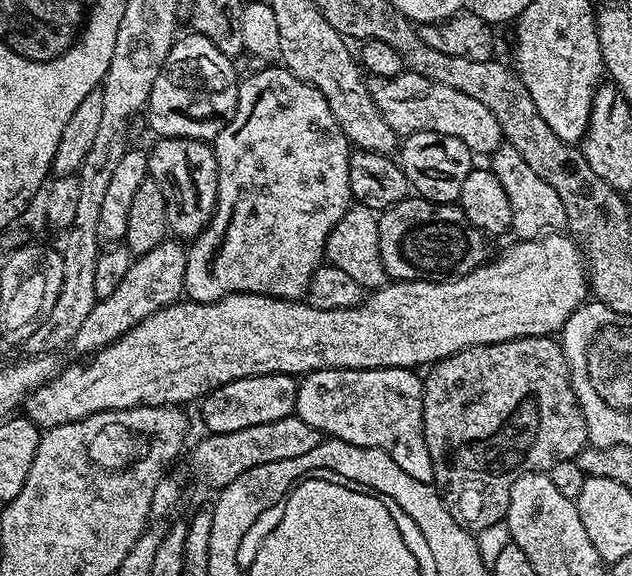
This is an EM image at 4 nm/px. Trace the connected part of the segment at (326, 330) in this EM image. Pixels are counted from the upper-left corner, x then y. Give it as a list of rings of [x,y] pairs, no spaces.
[[[554,231],[551,233],[546,233],[544,237],[540,239],[517,239],[514,240],[514,245],[510,247],[510,249],[505,249],[502,251],[501,254],[498,255],[497,261],[493,261],[493,259],[486,260],[485,264],[481,265],[475,271],[471,271],[466,275],[466,277],[451,277],[448,281],[399,281],[396,279],[390,280],[388,283],[381,286],[380,289],[374,289],[372,292],[368,294],[362,300],[361,304],[355,305],[353,307],[347,307],[346,309],[331,309],[331,310],[323,310],[319,307],[315,307],[314,305],[310,305],[306,303],[304,300],[298,299],[295,301],[286,301],[283,297],[271,297],[268,293],[232,293],[231,295],[227,295],[226,297],[219,298],[218,301],[191,301],[188,299],[182,299],[177,302],[175,305],[167,305],[160,309],[159,311],[155,311],[155,315],[147,315],[147,319],[143,319],[141,322],[137,324],[137,326],[132,329],[131,331],[127,331],[123,336],[120,337],[117,341],[112,341],[110,345],[106,345],[103,349],[98,349],[96,353],[92,354],[88,359],[82,360],[85,361],[82,365],[69,365],[66,364],[64,368],[62,368],[61,372],[57,374],[57,376],[51,378],[49,382],[44,385],[43,387],[39,387],[33,393],[30,393],[28,397],[26,397],[24,404],[23,404],[23,413],[24,416],[28,417],[30,421],[34,421],[36,425],[38,425],[42,430],[50,429],[51,427],[55,427],[56,425],[62,425],[63,423],[71,423],[72,421],[78,421],[79,419],[83,419],[87,415],[95,415],[96,413],[102,413],[103,411],[107,411],[108,409],[130,409],[131,407],[139,407],[140,405],[176,405],[178,407],[185,407],[188,406],[188,401],[194,401],[194,403],[200,402],[203,396],[213,389],[219,387],[220,385],[231,383],[233,380],[243,379],[244,377],[249,376],[263,376],[263,375],[271,375],[272,373],[291,373],[294,375],[304,375],[306,373],[313,373],[317,369],[412,369],[416,370],[418,367],[417,365],[422,365],[422,367],[428,367],[433,364],[435,361],[441,361],[444,357],[450,357],[452,353],[458,353],[460,349],[470,349],[472,345],[490,345],[491,343],[499,343],[500,341],[514,341],[515,339],[519,339],[520,337],[548,337],[550,335],[557,335],[560,334],[561,328],[567,323],[567,319],[571,319],[571,315],[577,308],[581,305],[584,305],[587,300],[587,294],[590,292],[591,286],[587,280],[587,266],[585,264],[585,259],[583,256],[583,250],[578,244],[578,242],[574,241],[572,236],[566,235],[564,232],[561,231]]]

